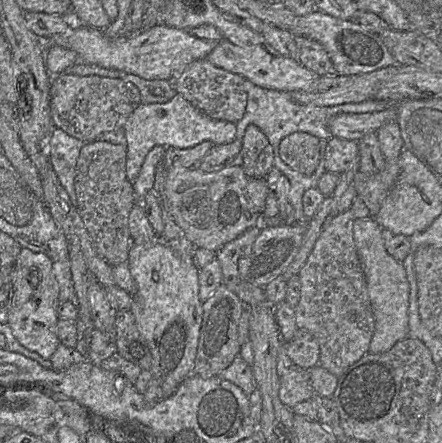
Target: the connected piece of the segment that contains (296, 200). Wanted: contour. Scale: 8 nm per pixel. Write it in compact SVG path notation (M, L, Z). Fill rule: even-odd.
M277 139L278 145L276 155L274 155L274 167L278 169L290 182L290 190L288 193L288 201L293 207L293 223L305 225L305 214L303 212L302 197L306 190L317 188L319 178L327 172L325 169L325 147L326 140L320 141L320 162L316 170L311 175L304 175L291 169L283 162L279 154L279 146L282 139Z

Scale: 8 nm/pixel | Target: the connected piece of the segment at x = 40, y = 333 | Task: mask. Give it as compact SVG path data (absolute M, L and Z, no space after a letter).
M22 248L12 274L12 292L8 311L8 326L13 336L26 349L50 359L60 344L57 337L59 285L53 272L53 262L43 253Z

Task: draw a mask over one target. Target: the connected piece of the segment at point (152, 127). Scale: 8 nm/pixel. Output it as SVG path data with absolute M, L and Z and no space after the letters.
M176 94L166 103L141 103L129 116L123 129L127 140L126 175L131 183L137 179L147 154L154 146L189 148L203 141L210 141L216 146L236 139L235 123L208 117L181 94Z

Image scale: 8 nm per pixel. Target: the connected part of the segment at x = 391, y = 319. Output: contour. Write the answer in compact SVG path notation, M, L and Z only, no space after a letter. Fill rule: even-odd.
M358 218L353 224L357 255L366 279L371 308L375 319L374 334L369 352L390 350L398 341L408 337L409 282L402 262L395 260L385 249L382 227L374 218Z

